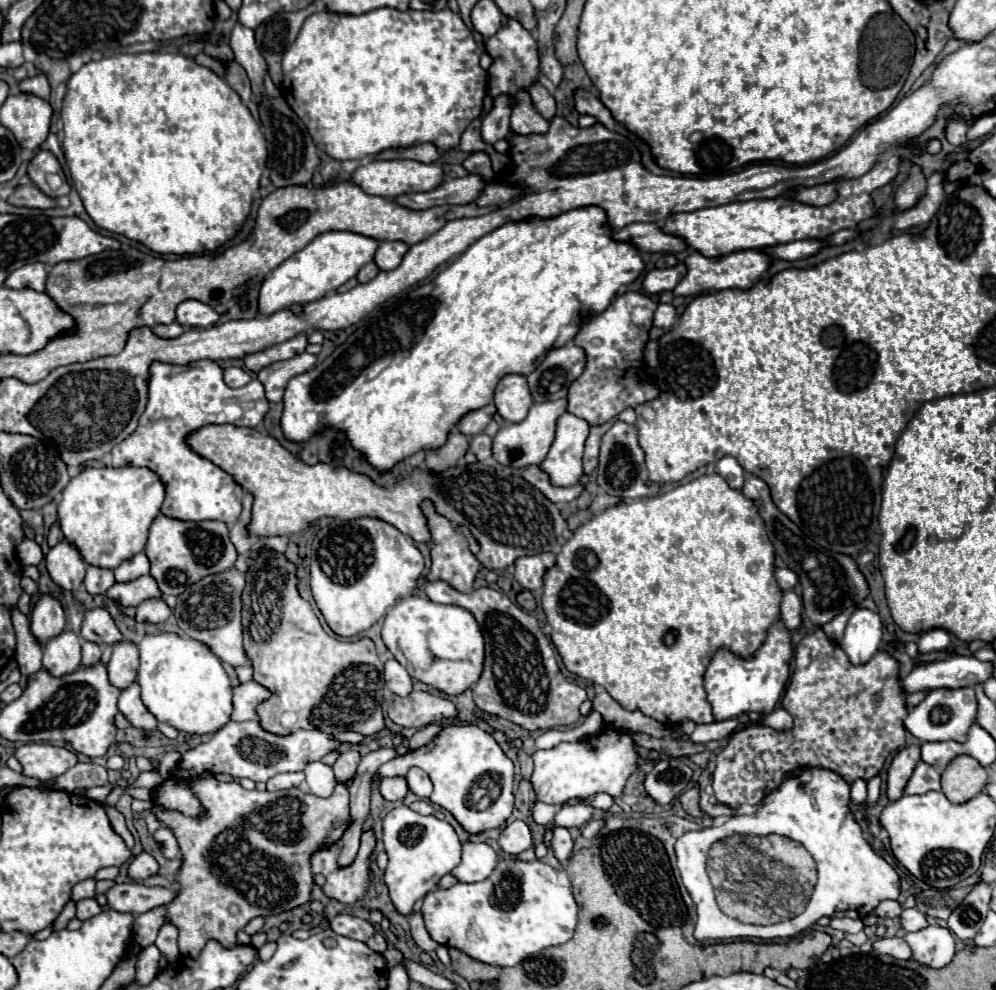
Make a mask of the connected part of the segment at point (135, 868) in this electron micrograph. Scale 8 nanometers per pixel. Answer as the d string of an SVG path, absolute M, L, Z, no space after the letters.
M143 851L137 857L133 857L133 861L129 863L127 873L133 881L143 881L143 879L149 879L149 877L157 875L157 869L159 869L157 861L149 853Z

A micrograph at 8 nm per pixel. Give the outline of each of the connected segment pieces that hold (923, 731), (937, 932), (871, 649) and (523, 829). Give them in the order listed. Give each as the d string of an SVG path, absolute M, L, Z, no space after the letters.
M973 687L965 689L933 689L905 717L905 729L919 741L965 741L969 727L977 717L977 699Z
M929 925L923 931L907 933L903 939L909 943L909 947L913 951L913 959L919 961L921 965L927 965L933 969L945 967L947 963L951 963L951 959L955 955L953 933L939 925Z
M857 609L847 621L845 635L839 645L853 665L861 665L867 663L879 651L881 637L883 623L879 613L871 609Z
M521 819L509 823L499 835L499 845L509 855L519 855L519 853L527 851L533 845L529 825L525 821L521 821Z

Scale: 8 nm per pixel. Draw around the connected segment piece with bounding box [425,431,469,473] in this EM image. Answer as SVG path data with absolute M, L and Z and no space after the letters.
M453 431L449 435L449 441L441 449L427 453L425 465L427 465L427 469L433 469L433 473L441 473L441 471L457 465L457 461L467 453L467 449L469 449L469 439L463 433Z

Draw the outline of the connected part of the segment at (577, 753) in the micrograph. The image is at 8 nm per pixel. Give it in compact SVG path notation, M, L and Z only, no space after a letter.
M605 729L585 743L561 743L549 751L537 751L533 755L533 761L535 771L531 777L531 785L537 793L537 799L557 805L573 797L585 797L601 791L609 793L611 797L619 797L627 777L635 771L637 755L629 733Z

